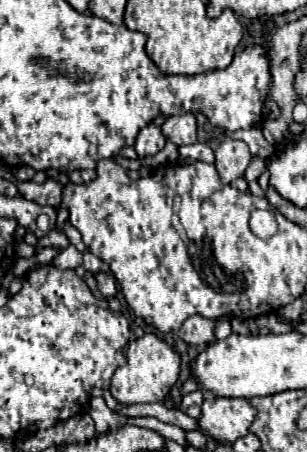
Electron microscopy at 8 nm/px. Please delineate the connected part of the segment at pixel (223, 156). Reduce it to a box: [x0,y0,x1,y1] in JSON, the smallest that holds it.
[214,138,252,184]

